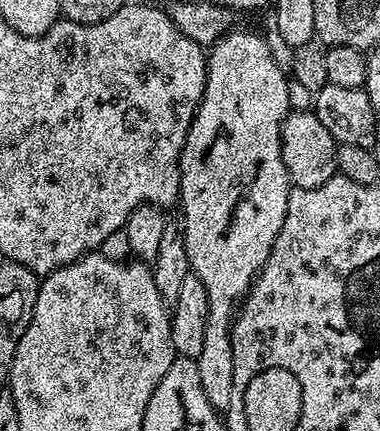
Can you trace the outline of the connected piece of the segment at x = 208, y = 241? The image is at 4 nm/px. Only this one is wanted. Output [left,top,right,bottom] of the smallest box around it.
[178,30,290,414]

